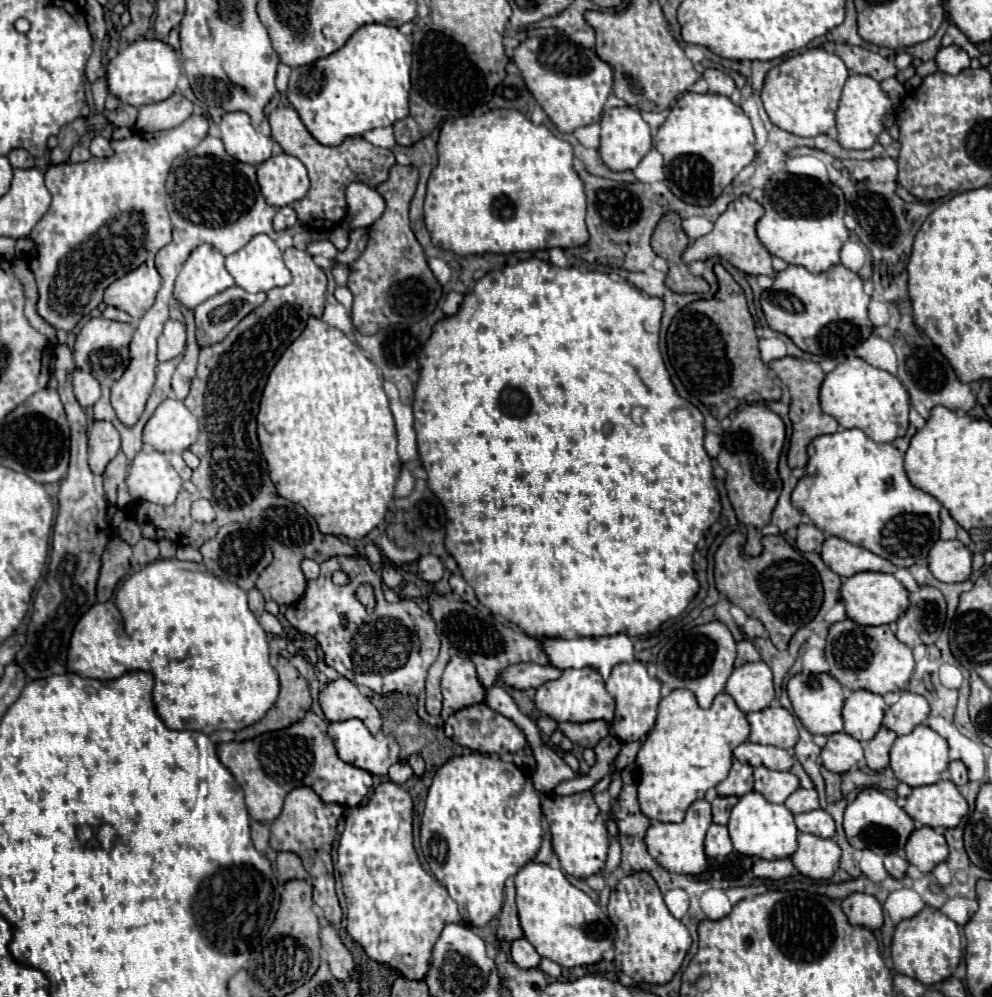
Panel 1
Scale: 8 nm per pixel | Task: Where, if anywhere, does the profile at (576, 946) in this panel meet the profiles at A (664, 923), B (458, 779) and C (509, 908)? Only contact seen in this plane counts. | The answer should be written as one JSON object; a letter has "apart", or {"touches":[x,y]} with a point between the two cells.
{"A":{"touches":[614,925]},"B":{"touches":[522,867]},"C":{"touches":[516,907]}}

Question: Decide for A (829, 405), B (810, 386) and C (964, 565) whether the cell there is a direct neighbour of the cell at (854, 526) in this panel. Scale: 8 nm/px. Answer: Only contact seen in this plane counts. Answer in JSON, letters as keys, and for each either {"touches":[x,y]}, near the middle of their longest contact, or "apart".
{"A":{"touches":[869,437]},"B":{"touches":[812,440]},"C":{"touches":[930,548]}}

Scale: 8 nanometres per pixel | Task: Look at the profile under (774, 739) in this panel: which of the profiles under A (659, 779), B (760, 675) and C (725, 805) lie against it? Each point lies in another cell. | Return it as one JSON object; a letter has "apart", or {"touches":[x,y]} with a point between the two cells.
{"A":{"touches":[749,726]},"B":{"touches":[759,709]},"C":"apart"}

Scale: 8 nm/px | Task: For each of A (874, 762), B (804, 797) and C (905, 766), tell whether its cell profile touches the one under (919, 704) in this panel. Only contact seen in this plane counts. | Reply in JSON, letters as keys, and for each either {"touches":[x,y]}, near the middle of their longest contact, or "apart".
{"A":{"touches":[890,729]},"B":"apart","C":{"touches":[912,730]}}

